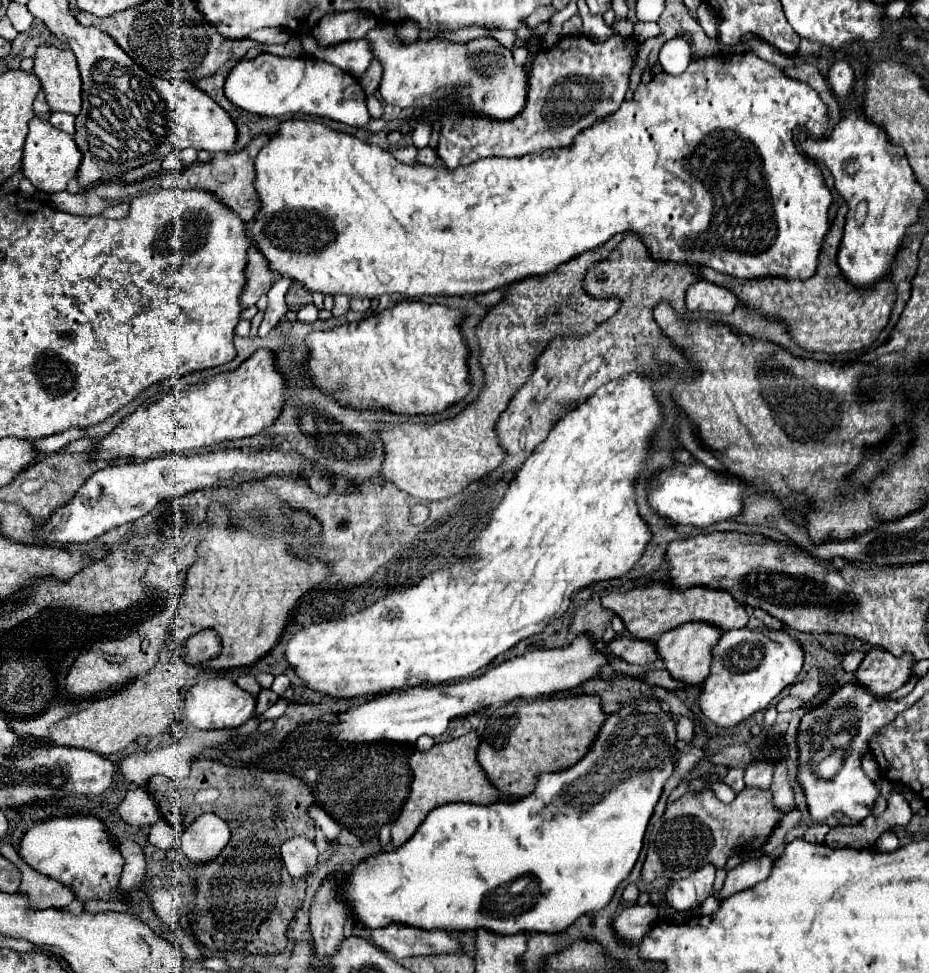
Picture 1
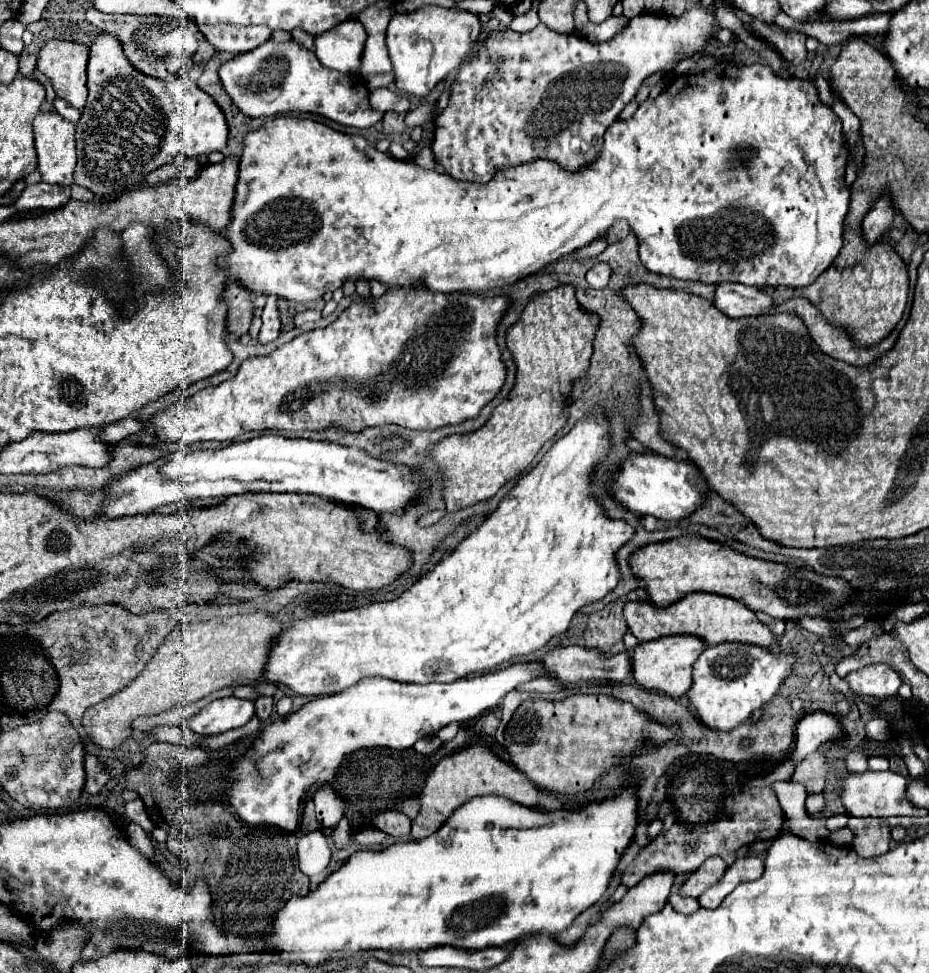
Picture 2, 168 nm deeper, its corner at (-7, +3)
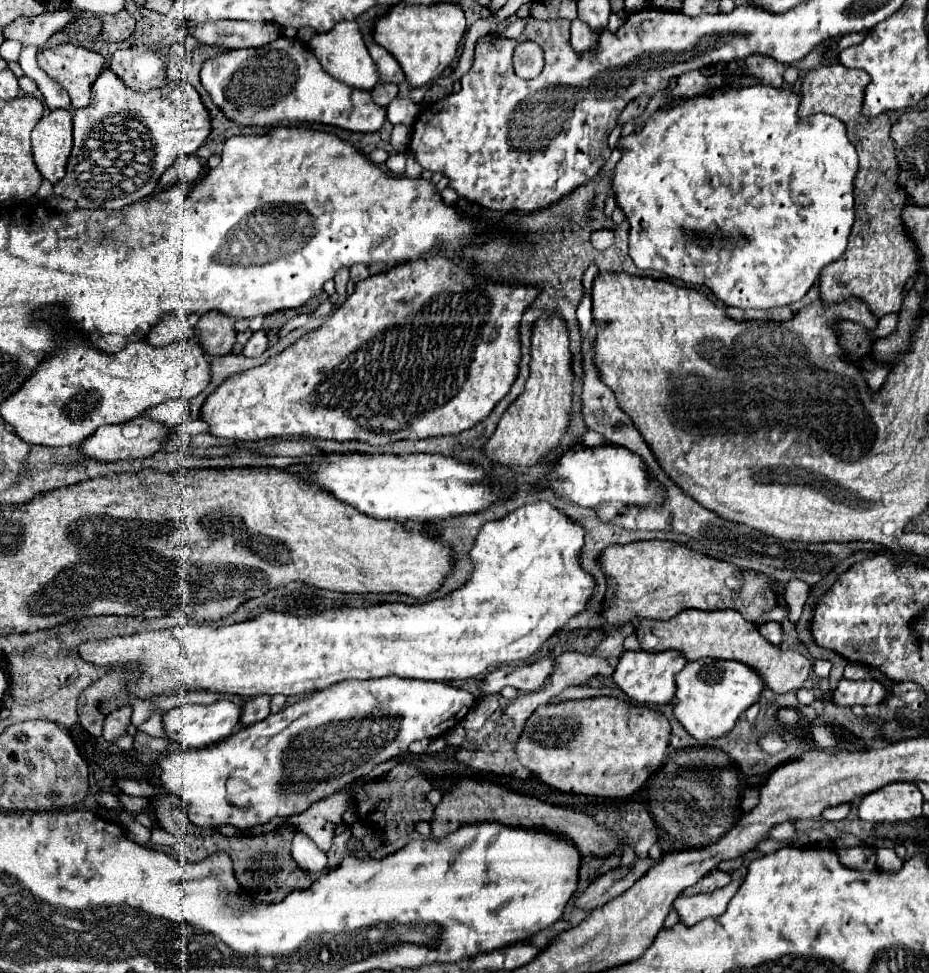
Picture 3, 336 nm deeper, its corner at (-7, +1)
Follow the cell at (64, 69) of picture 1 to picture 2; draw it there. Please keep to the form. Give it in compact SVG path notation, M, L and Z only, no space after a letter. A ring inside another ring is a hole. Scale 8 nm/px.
M54 39L40 49L36 67L52 81L58 97L66 99L76 109L82 109L88 97L86 63L88 45Z

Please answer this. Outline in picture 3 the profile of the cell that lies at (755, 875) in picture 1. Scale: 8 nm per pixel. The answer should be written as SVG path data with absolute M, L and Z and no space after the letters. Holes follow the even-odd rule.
M736 879L712 893L698 893L692 897L678 897L674 901L674 909L680 915L680 921L686 925L696 925L704 921L706 917L718 917L720 913L726 911L730 899L742 885L742 879Z

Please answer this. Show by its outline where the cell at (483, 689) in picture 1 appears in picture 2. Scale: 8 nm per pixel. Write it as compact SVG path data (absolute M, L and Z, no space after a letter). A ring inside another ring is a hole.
M516 663L496 673L478 675L472 679L460 679L454 683L428 683L428 685L416 685L416 683L398 683L386 677L364 677L364 681L358 681L352 685L352 689L344 689L340 693L318 697L298 711L290 713L288 717L268 723L260 735L254 739L254 745L242 753L234 763L230 771L232 785L222 791L222 797L228 805L234 807L234 813L248 825L274 825L284 831L296 831L298 827L298 811L300 803L306 797L306 793L314 785L324 785L330 779L334 779L336 771L342 765L342 759L346 759L350 753L370 747L390 747L390 749L408 749L418 739L434 735L438 729L446 727L448 723L460 723L476 719L480 713L494 709L494 705L510 691L516 689L516 685L526 683L530 679L544 677L544 671L538 663Z

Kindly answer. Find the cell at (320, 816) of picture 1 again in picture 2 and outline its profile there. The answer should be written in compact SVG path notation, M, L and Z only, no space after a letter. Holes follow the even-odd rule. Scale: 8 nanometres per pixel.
M320 787L314 793L312 801L316 805L316 819L322 825L322 829L334 829L344 815L346 805L342 797L332 787Z

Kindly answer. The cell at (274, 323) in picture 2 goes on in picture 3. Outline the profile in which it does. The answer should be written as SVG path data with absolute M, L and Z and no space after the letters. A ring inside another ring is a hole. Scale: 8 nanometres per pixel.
M260 329L244 345L242 355L246 355L246 357L258 357L258 355L262 355L266 351L266 347L268 347L268 333L264 329Z

